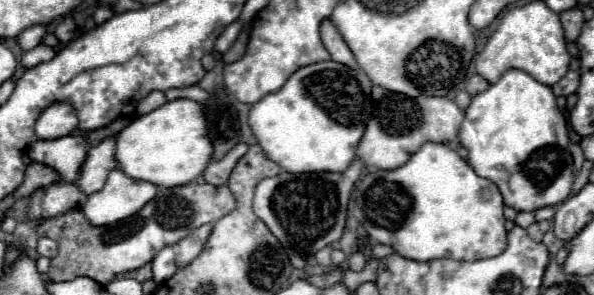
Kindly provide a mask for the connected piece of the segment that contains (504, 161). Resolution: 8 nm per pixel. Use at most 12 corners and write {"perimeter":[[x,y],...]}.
{"perimeter":[[523,70],[473,96],[459,140],[517,212],[561,204],[567,120]]}

